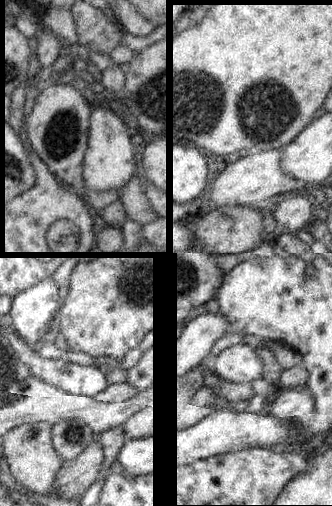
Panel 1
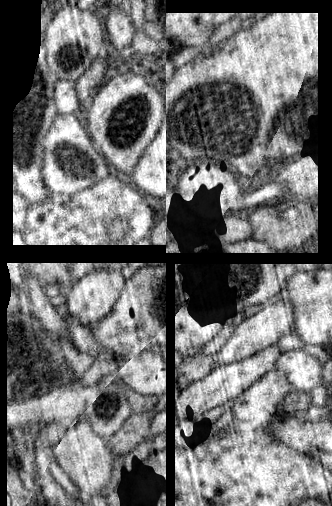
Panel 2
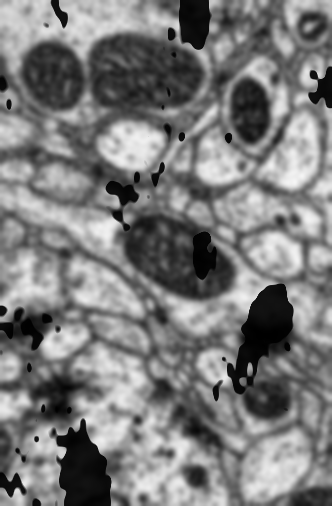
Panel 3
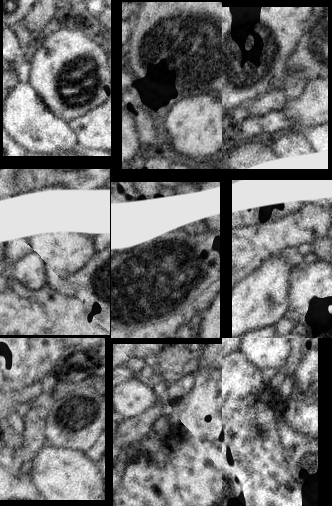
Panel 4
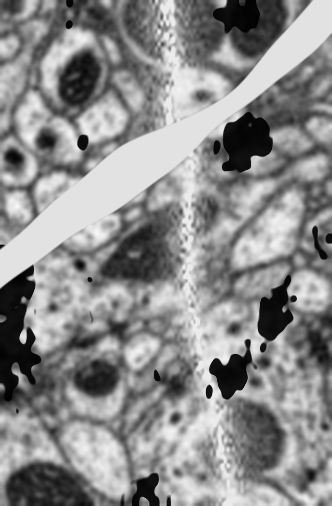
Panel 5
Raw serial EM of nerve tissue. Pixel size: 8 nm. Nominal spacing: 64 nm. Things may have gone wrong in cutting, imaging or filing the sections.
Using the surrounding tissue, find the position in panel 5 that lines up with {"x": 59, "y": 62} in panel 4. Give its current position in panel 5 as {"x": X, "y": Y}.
{"x": 62, "y": 57}

